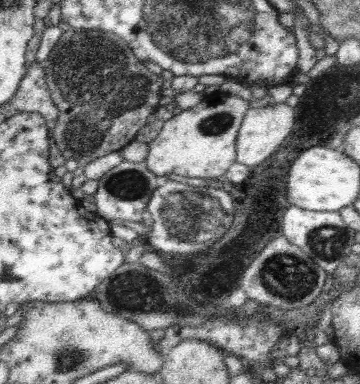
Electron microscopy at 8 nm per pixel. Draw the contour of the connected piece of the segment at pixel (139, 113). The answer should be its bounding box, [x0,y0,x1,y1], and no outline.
[41,22,164,168]

